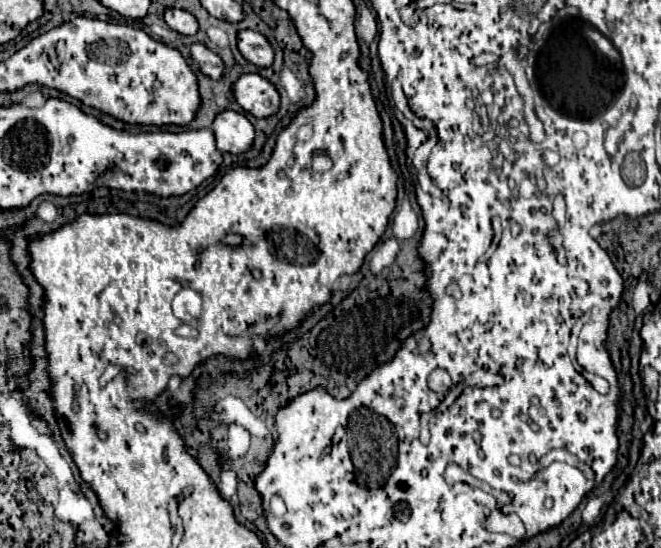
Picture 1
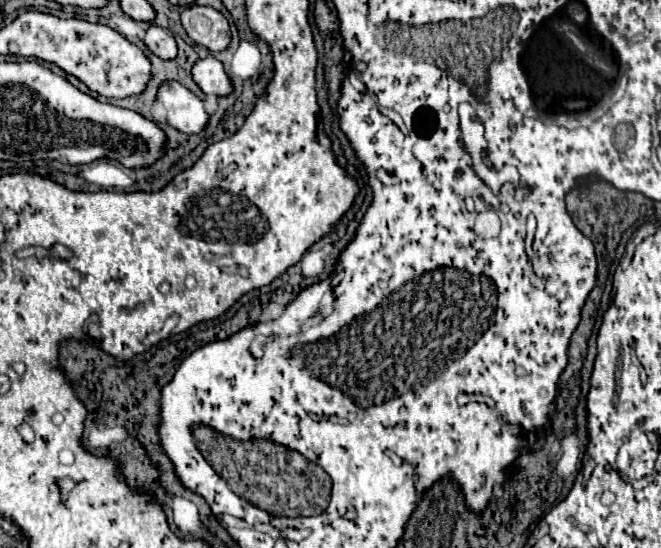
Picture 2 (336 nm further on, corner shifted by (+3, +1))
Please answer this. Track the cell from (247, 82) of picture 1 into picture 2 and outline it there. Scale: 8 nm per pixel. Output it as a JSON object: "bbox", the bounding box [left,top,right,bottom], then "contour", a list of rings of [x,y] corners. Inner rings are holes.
{"bbox":[191,56,231,96],"contour":[[[213,56],[199,58],[191,68],[191,76],[205,94],[227,96],[231,92],[231,82],[223,70],[223,64]]]}

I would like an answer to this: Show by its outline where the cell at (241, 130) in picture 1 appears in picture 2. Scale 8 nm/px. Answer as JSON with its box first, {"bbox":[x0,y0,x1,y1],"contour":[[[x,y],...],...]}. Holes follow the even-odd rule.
{"bbox":[157,80,209,134],"contour":[[[175,80],[159,86],[157,102],[161,102],[167,110],[167,122],[185,134],[199,134],[209,120],[203,102]]]}

